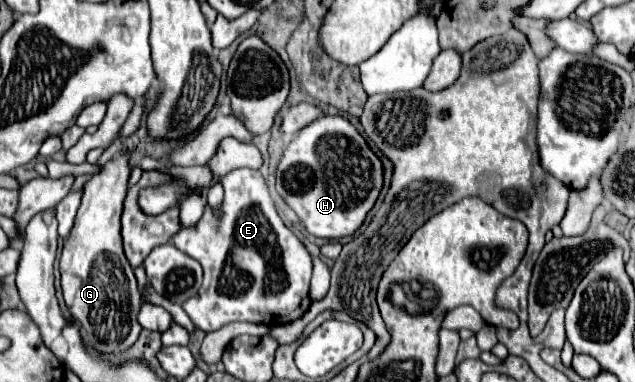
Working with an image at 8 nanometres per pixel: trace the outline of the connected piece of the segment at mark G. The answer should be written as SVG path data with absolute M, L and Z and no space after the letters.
M121 154L117 160L109 160L99 174L95 174L85 186L83 186L83 198L81 206L75 218L75 226L65 240L63 254L61 254L61 288L65 296L65 304L71 312L71 316L83 326L85 342L103 354L121 354L127 350L141 332L141 324L137 322L137 314L141 308L141 292L137 288L137 280L133 274L133 268L123 252L123 240L121 240L121 212L123 212L123 200L127 192L127 180L129 180L129 166L127 166L129 154Z

